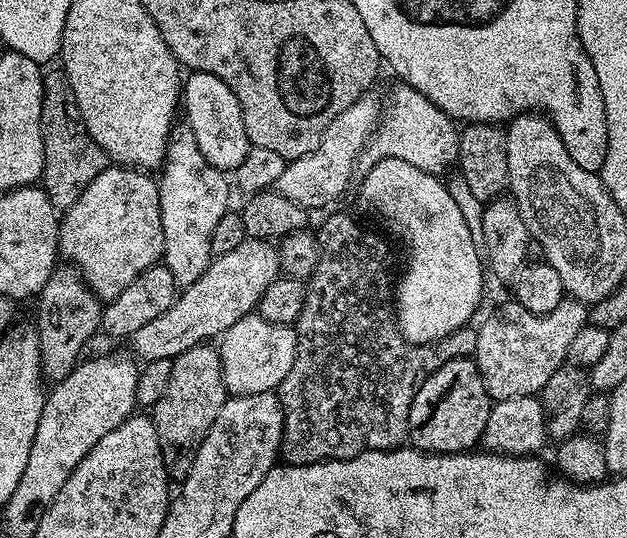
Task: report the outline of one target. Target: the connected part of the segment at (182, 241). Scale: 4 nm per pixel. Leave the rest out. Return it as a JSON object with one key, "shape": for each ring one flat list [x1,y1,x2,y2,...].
{"shape":[[185,122,176,123,171,129,162,172,163,177,157,180,163,227,161,260,173,274,176,285,184,289,197,282,197,278,201,278,211,264,211,239,215,236,219,219,227,212,227,199,232,189,228,177,203,157,201,146,197,146,197,138,193,138,193,130]]}

